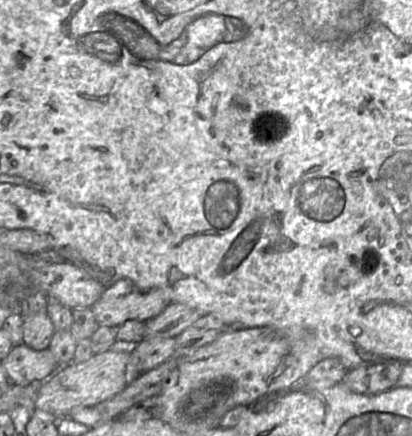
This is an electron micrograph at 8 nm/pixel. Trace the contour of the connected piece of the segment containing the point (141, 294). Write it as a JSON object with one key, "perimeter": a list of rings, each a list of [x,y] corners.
{"perimeter":[[[124,278],[106,286],[90,309],[99,326],[119,327],[128,320],[146,322],[170,303],[163,289],[143,290]]]}

